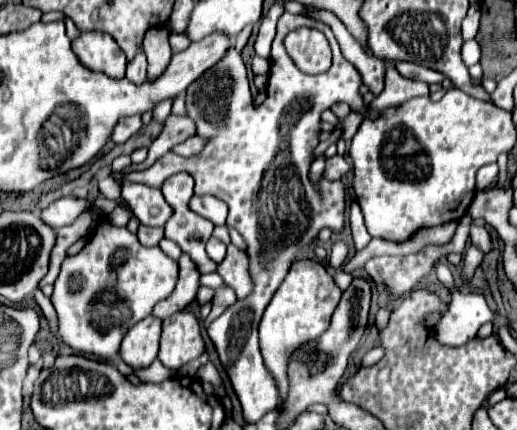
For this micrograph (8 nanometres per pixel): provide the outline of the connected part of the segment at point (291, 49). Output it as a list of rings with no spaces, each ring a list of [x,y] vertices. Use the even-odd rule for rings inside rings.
[[[316,31],[316,47],[310,45],[288,45],[288,37],[284,39],[284,47],[288,49],[288,55],[294,59],[294,63],[302,71],[326,71],[330,67],[330,51],[328,51],[328,41],[322,33]],[[298,55],[298,59],[296,59]]]

